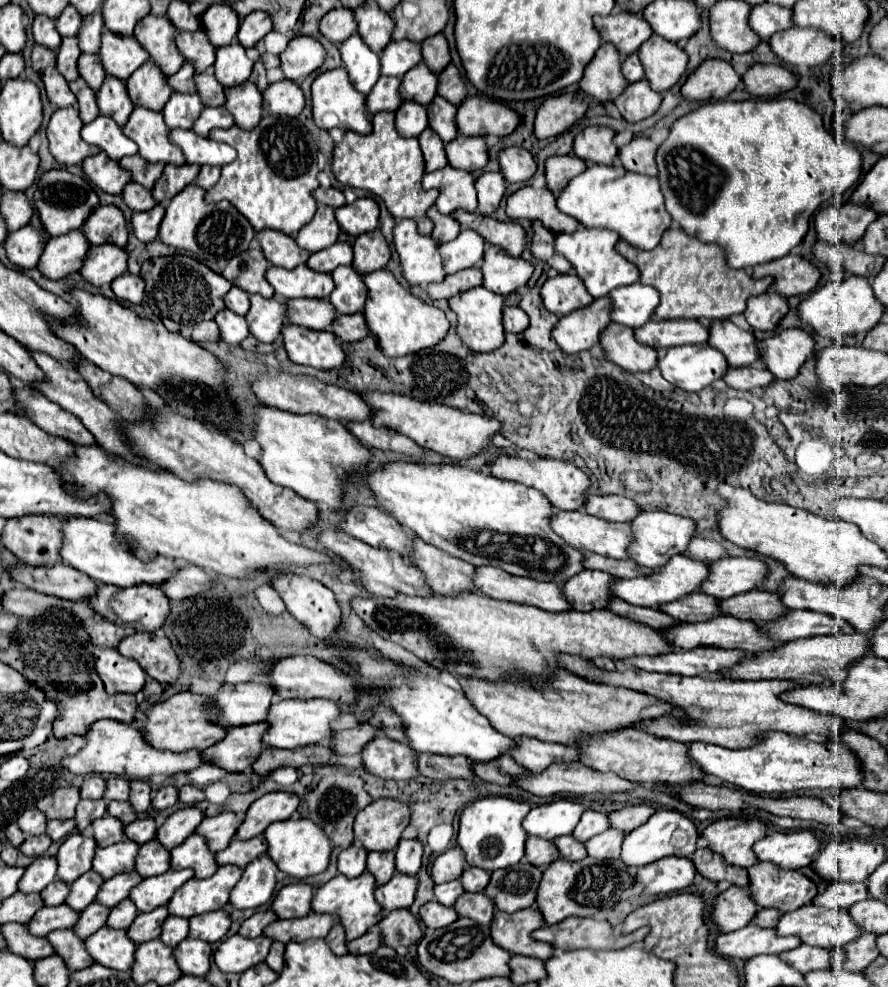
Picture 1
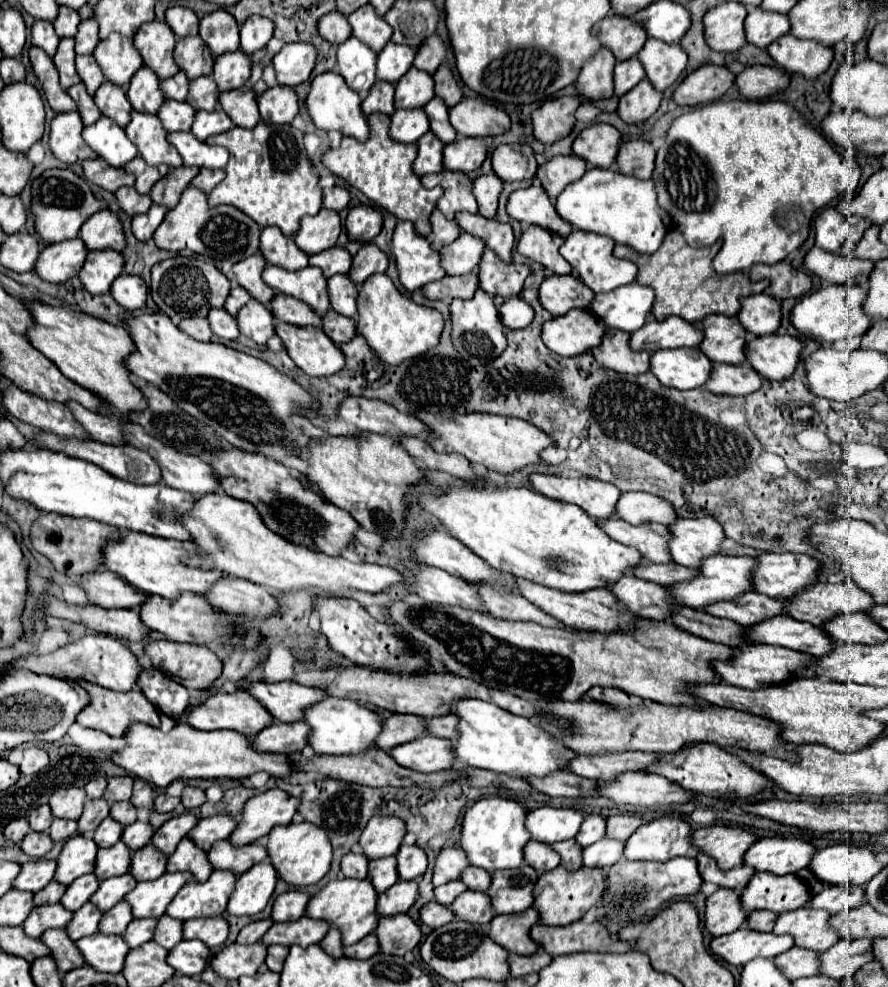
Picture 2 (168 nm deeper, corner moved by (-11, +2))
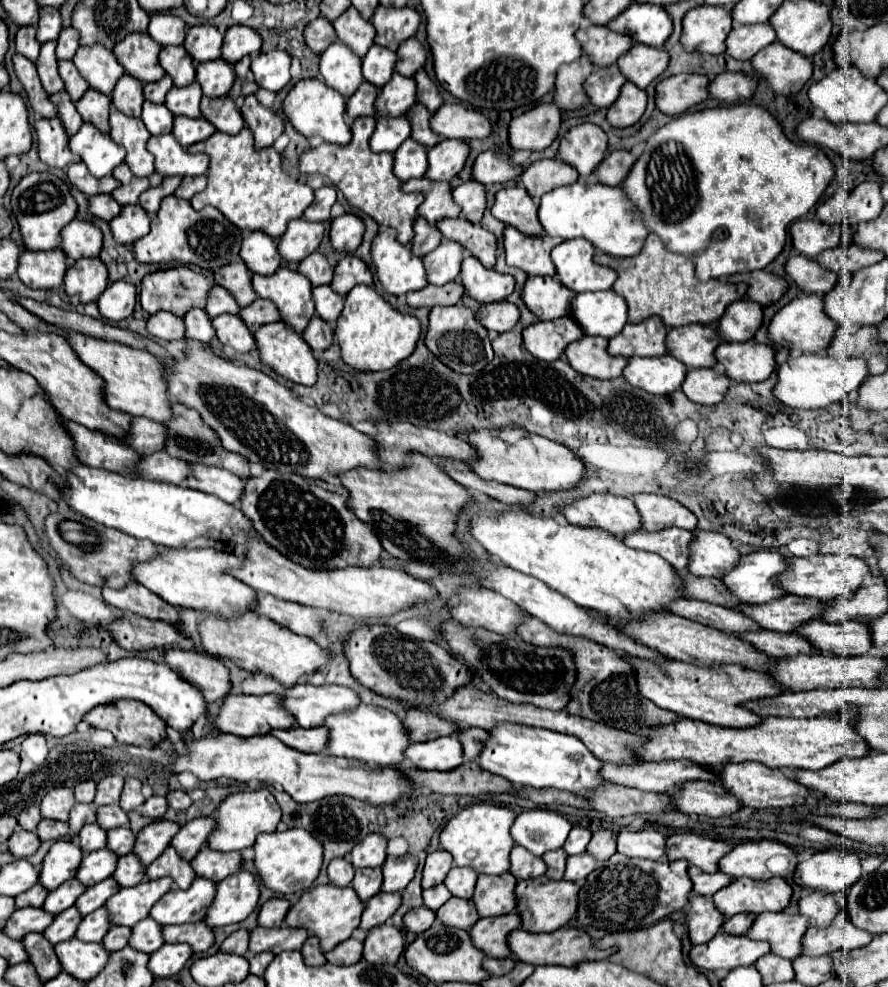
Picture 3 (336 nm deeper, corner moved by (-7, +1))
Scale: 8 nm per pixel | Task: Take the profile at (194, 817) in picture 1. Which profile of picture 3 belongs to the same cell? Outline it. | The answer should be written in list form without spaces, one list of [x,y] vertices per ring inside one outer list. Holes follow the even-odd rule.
[[[159,819],[159,821],[149,823],[137,835],[133,853],[139,855],[143,865],[151,865],[165,851],[165,847],[171,843],[171,839],[175,837],[177,831],[179,831],[179,823],[175,823],[175,821]]]

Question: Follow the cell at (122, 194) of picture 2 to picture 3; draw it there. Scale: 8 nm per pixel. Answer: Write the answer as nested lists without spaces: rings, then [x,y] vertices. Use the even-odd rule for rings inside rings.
[[[95,195],[89,199],[89,211],[95,217],[101,217],[105,221],[111,221],[113,217],[119,215],[123,207],[119,203],[115,203],[115,199],[111,195]]]

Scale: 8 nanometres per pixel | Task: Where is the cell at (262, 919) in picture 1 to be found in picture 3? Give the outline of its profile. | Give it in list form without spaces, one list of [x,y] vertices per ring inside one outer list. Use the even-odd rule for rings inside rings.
[[[239,929],[239,931],[231,933],[231,935],[223,941],[221,949],[227,951],[227,953],[245,955],[247,949],[249,949],[249,931],[247,931],[247,929]]]

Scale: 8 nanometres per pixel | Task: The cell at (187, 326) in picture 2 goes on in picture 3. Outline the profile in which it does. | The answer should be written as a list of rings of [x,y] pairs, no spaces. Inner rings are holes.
[[[159,311],[147,319],[147,331],[155,339],[163,341],[175,341],[185,337],[185,327],[183,327],[183,317],[171,315],[167,311]]]

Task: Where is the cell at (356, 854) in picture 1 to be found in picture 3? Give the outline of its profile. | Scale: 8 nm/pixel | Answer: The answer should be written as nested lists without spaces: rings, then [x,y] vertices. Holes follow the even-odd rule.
[[[339,857],[339,859],[333,859],[333,861],[329,863],[327,873],[329,873],[329,879],[331,879],[333,885],[337,885],[337,887],[347,887],[347,885],[351,883],[351,879],[353,879],[355,869],[351,867],[351,863],[349,863],[347,859]]]

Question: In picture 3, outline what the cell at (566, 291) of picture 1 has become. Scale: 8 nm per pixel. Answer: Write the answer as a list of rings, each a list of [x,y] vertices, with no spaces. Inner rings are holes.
[[[529,277],[523,287],[523,301],[541,321],[551,321],[567,315],[569,301],[575,291],[567,291],[555,277]]]

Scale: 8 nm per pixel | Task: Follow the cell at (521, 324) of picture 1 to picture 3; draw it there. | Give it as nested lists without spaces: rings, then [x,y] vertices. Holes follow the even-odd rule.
[[[509,301],[489,303],[477,311],[477,319],[489,331],[505,333],[511,331],[511,327],[515,327],[515,323],[519,321],[519,309]]]

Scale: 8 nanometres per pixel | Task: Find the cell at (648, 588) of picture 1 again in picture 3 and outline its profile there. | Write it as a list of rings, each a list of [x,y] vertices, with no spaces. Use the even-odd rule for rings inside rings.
[[[755,551],[743,555],[727,575],[721,577],[727,583],[731,595],[741,603],[769,603],[783,593],[771,581],[775,575],[785,571],[785,559],[777,551]]]

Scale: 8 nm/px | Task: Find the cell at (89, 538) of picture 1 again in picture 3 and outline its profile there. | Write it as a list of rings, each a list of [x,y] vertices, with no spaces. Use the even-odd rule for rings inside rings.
[[[157,549],[159,553],[155,555],[155,559],[149,559],[147,563],[135,563],[131,575],[137,583],[147,587],[149,591],[155,591],[155,595],[165,599],[173,607],[193,607],[223,617],[237,617],[247,611],[249,603],[253,603],[255,591],[229,573],[231,569],[241,567],[241,559],[237,559],[235,555],[217,549]]]

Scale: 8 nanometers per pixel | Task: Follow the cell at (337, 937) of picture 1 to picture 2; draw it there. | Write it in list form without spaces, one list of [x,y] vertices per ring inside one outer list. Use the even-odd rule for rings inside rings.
[[[335,926],[329,928],[329,932],[325,934],[325,938],[319,942],[319,946],[321,946],[329,956],[333,956],[333,958],[341,958],[341,956],[343,956],[341,934],[339,934],[339,930],[335,930]]]

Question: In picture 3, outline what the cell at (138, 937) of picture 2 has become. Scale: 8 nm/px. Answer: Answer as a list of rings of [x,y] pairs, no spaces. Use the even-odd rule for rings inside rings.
[[[111,927],[111,931],[105,935],[103,945],[107,951],[119,951],[123,947],[129,945],[129,937],[131,937],[131,929],[129,927]]]

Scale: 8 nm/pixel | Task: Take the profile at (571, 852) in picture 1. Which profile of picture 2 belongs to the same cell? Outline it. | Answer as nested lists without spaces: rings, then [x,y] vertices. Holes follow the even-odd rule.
[[[573,840],[555,842],[551,848],[561,856],[561,866],[565,870],[573,872],[573,870],[579,870],[581,868],[581,848]]]

